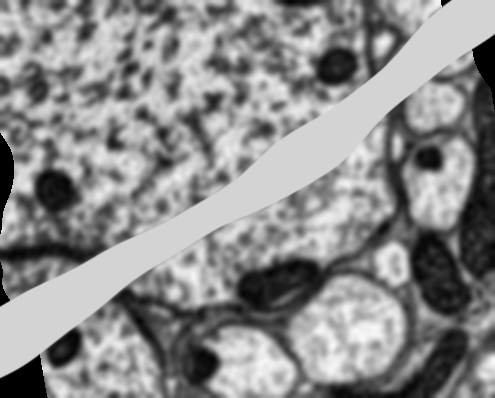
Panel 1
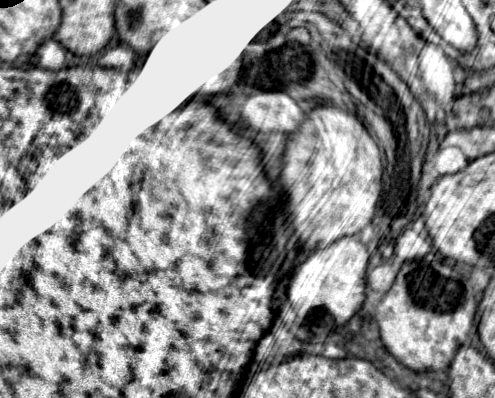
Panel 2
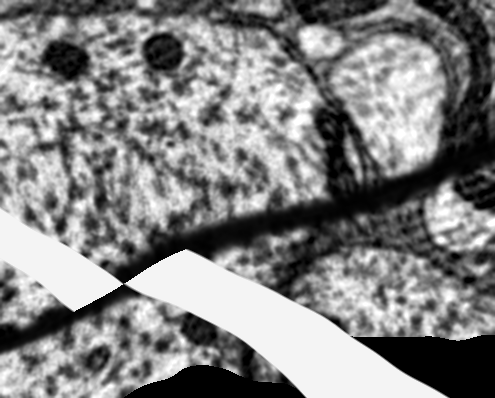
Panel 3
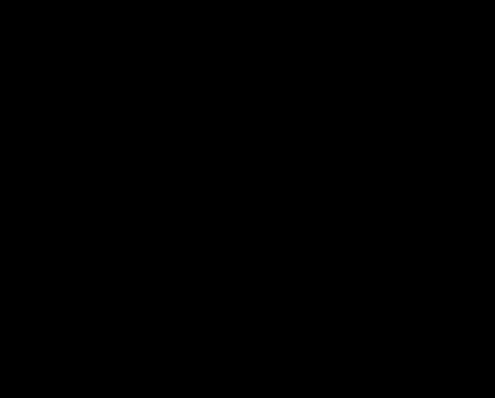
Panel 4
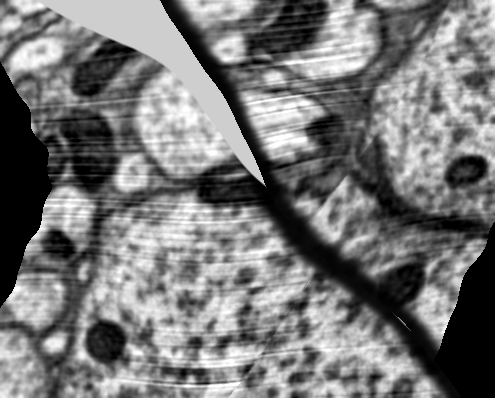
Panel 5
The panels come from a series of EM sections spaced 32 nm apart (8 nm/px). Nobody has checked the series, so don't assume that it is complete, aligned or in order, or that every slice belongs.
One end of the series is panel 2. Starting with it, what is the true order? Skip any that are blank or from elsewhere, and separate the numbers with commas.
2, 1, 5, 3

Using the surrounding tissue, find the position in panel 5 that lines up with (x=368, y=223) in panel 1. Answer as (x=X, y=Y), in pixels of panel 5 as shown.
(x=137, y=216)

